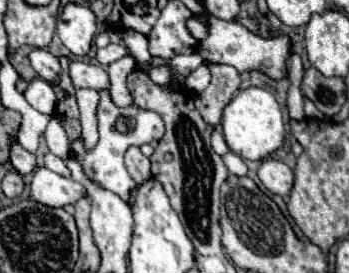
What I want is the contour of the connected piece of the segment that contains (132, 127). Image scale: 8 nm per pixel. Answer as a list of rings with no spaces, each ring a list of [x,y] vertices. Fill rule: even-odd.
[[[100,91],[100,103],[96,111],[98,119],[98,143],[94,149],[84,149],[82,139],[76,139],[72,143],[72,157],[82,165],[84,173],[100,187],[116,193],[122,197],[126,203],[132,203],[138,193],[138,183],[128,175],[124,167],[124,153],[130,145],[144,145],[144,143],[158,143],[164,137],[164,121],[160,119],[158,113],[138,109],[138,107],[116,107],[110,99],[110,91]]]

